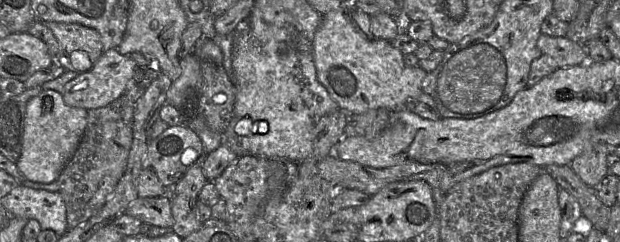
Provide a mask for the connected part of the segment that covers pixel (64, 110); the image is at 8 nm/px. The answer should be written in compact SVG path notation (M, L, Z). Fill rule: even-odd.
M44 90L27 103L23 146L17 161L19 171L32 182L50 183L56 181L74 155L87 126L88 110L71 107L63 99L63 94L54 90Z

